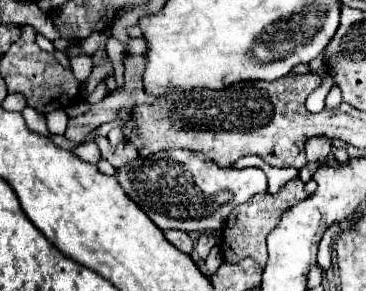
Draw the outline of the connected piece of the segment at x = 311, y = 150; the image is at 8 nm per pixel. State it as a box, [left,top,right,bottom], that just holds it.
[306,135,332,161]

